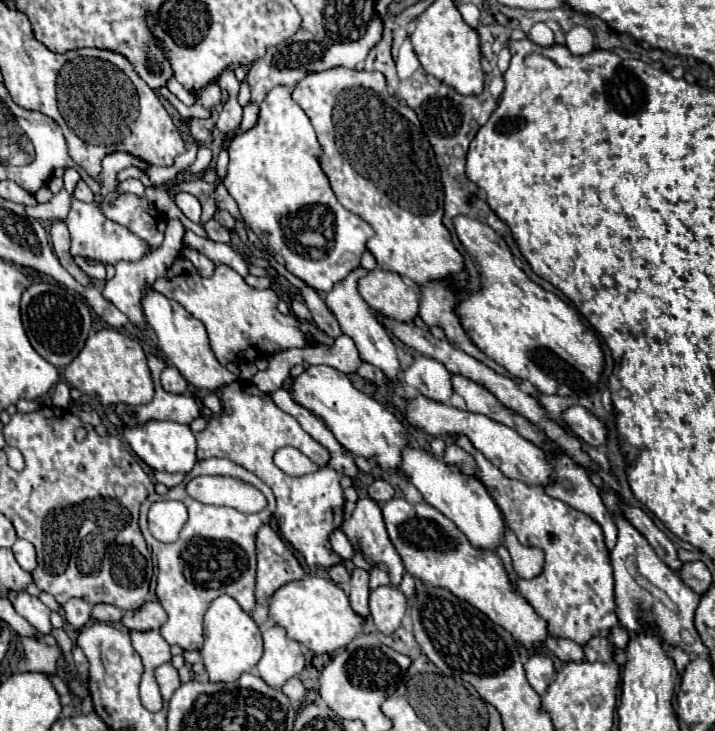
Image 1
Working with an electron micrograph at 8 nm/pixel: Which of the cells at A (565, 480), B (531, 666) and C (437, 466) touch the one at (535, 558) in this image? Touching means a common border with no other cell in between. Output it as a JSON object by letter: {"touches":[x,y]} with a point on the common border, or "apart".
{"A":"apart","B":"apart","C":{"touches":[504,536]}}

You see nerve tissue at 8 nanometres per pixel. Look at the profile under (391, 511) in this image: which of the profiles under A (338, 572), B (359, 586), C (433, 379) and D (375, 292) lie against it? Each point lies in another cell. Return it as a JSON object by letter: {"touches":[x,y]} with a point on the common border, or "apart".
{"A":"apart","B":"apart","C":"apart","D":"apart"}

